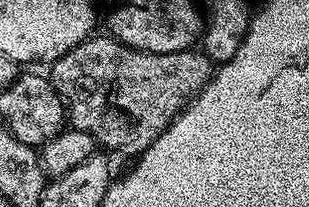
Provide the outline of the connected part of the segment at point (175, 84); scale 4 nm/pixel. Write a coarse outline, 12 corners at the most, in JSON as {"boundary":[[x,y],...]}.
{"boundary":[[91,36],[48,77],[69,125],[137,156],[206,86],[194,48]]}

